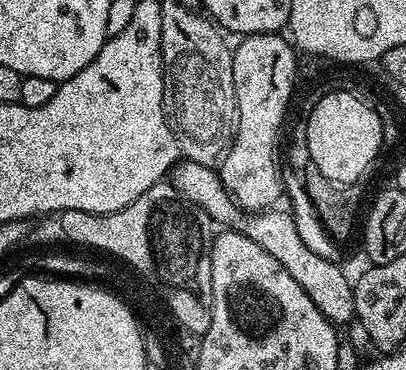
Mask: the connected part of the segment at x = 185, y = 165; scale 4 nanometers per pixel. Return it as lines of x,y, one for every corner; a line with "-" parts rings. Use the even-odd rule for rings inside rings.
180,161
172,169
169,181
177,188
177,192
181,192
190,202
200,206
211,217
212,223
228,230
237,230
249,236
249,240
261,244
261,248
265,248
265,252
269,252
269,256
273,256
273,260
277,260
277,264
281,264
281,268
285,268
285,272
289,272
289,276
293,276
293,280
297,280
297,284
305,288
305,296
309,296
309,300
313,300
313,304
317,304
317,308
321,308
321,312
329,321
334,322
336,327
343,328
347,321
355,318
355,291
352,279
347,279
347,274
339,262
330,262
317,256
301,240
290,209
268,208
258,212
244,210
235,203
235,198
225,188
218,173
200,162

